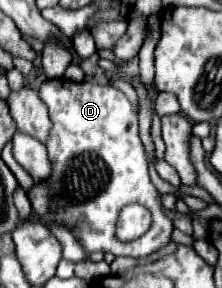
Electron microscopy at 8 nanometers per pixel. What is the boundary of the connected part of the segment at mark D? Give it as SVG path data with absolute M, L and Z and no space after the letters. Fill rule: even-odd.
M49 79L39 89L41 99L49 107L49 117L53 121L49 139L47 139L47 151L51 161L51 175L45 181L33 183L33 187L27 191L27 197L31 201L35 217L41 219L43 225L61 225L69 229L75 239L79 239L81 247L87 253L113 253L115 257L145 257L153 251L165 247L171 239L173 223L165 213L165 207L161 203L161 193L149 179L147 169L147 157L143 143L139 139L139 119L133 103L117 89L109 85L95 85L89 81L75 83L69 79ZM127 203L141 203L145 205L151 215L153 223L149 229L149 235L141 235L139 239L131 243L121 243L113 235L113 223L117 219L117 213Z

